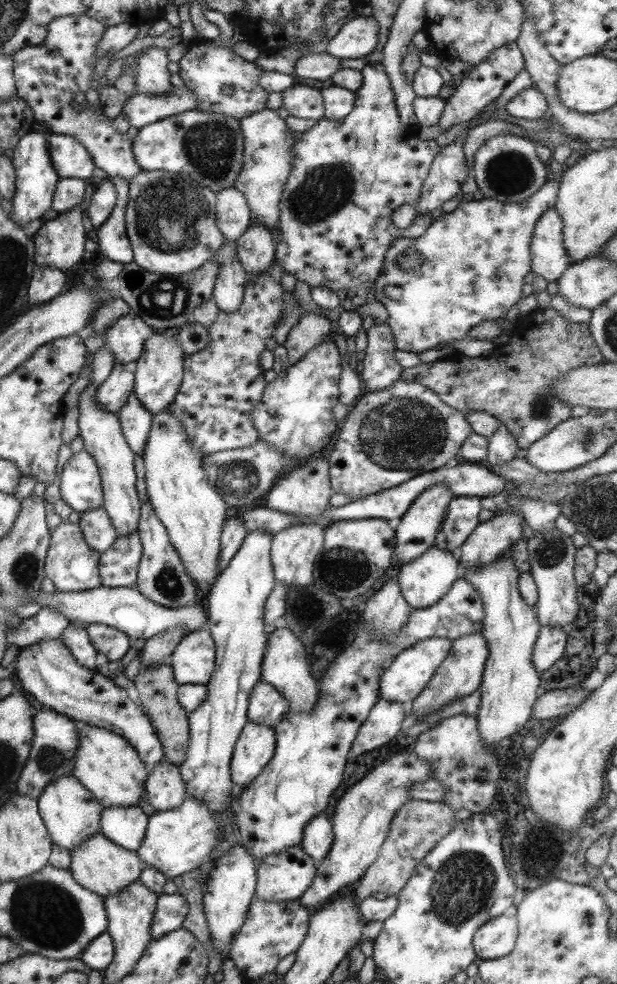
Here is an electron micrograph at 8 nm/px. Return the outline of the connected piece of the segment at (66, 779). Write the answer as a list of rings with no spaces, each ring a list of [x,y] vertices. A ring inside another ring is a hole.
[[[63,775],[49,783],[41,791],[36,802],[39,817],[44,823],[52,845],[71,852],[100,832],[99,822],[103,808],[72,775]]]

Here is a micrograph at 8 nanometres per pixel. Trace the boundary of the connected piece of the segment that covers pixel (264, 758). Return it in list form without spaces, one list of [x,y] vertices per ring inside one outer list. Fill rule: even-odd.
[[[245,723],[233,747],[230,780],[236,789],[247,787],[263,770],[274,753],[272,727]]]

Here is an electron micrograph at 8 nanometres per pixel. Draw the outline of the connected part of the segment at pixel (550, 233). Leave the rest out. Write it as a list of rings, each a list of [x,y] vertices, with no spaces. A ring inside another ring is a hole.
[[[553,208],[535,223],[529,245],[530,270],[546,281],[556,281],[570,264],[562,245],[562,224]]]

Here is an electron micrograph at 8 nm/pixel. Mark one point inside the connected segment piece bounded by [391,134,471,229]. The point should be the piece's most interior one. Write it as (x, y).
(448, 170)

